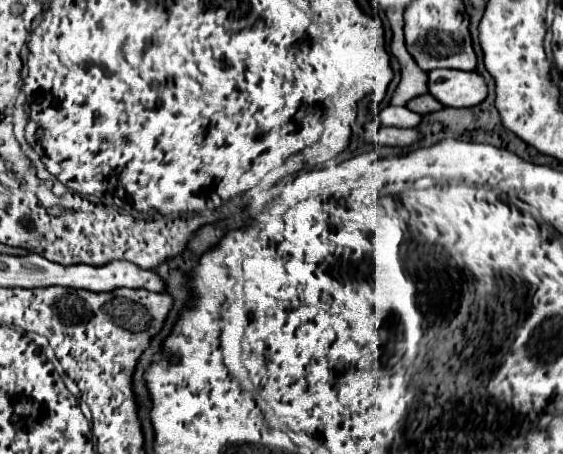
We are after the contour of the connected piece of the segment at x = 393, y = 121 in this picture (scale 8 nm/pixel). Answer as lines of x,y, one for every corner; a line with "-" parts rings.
383,107
381,109
381,123
383,125
391,125
391,127
417,127
421,123
421,117
413,111
409,111
407,107

